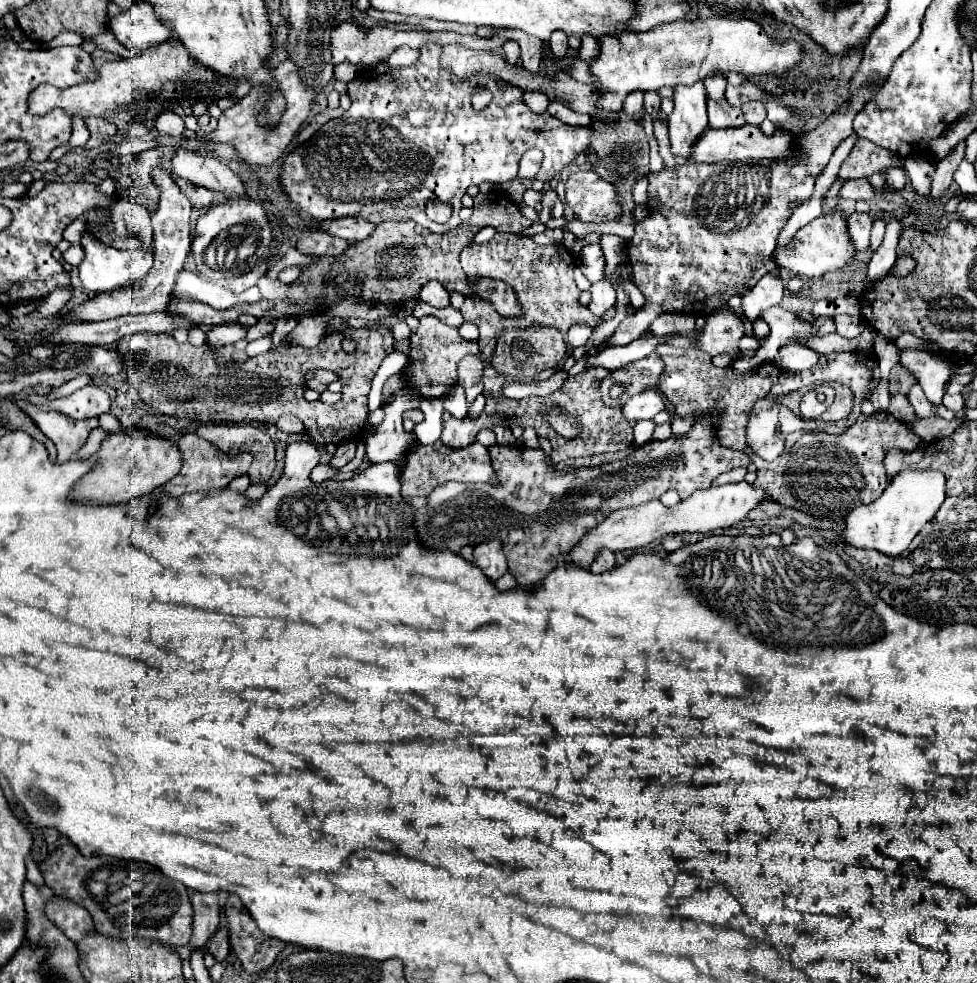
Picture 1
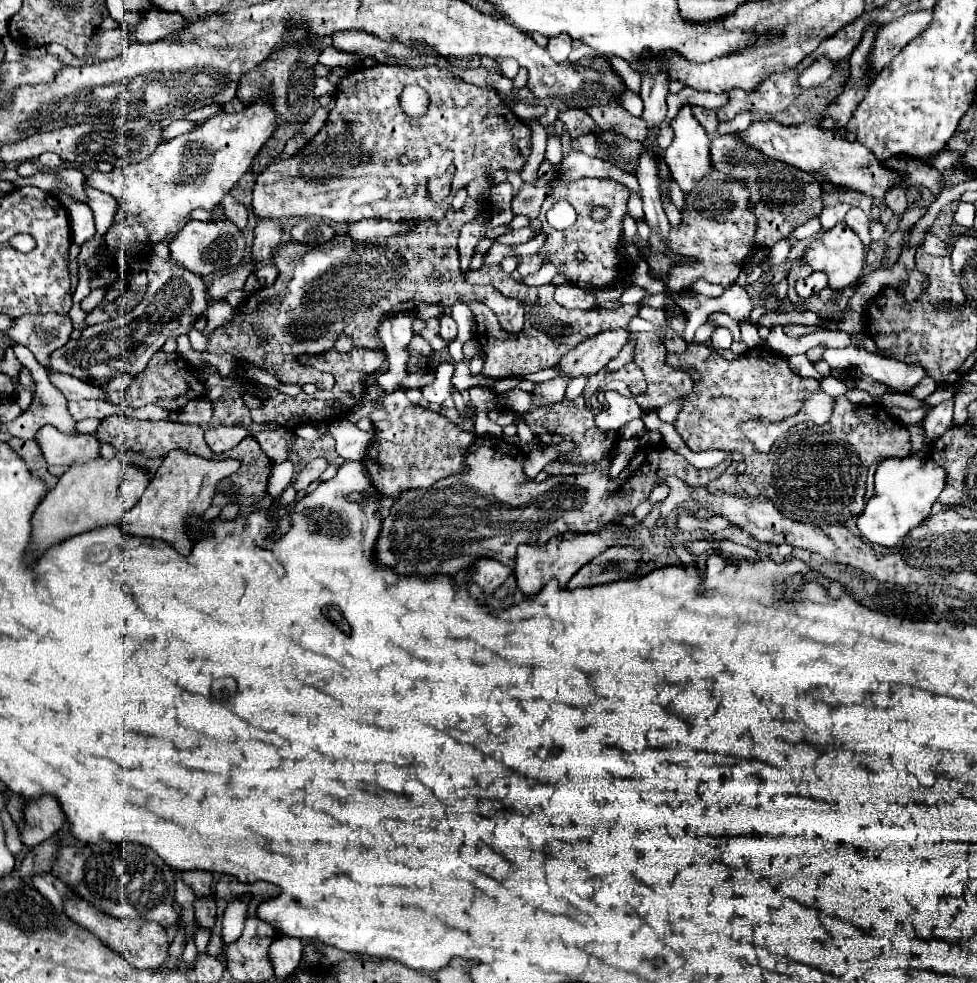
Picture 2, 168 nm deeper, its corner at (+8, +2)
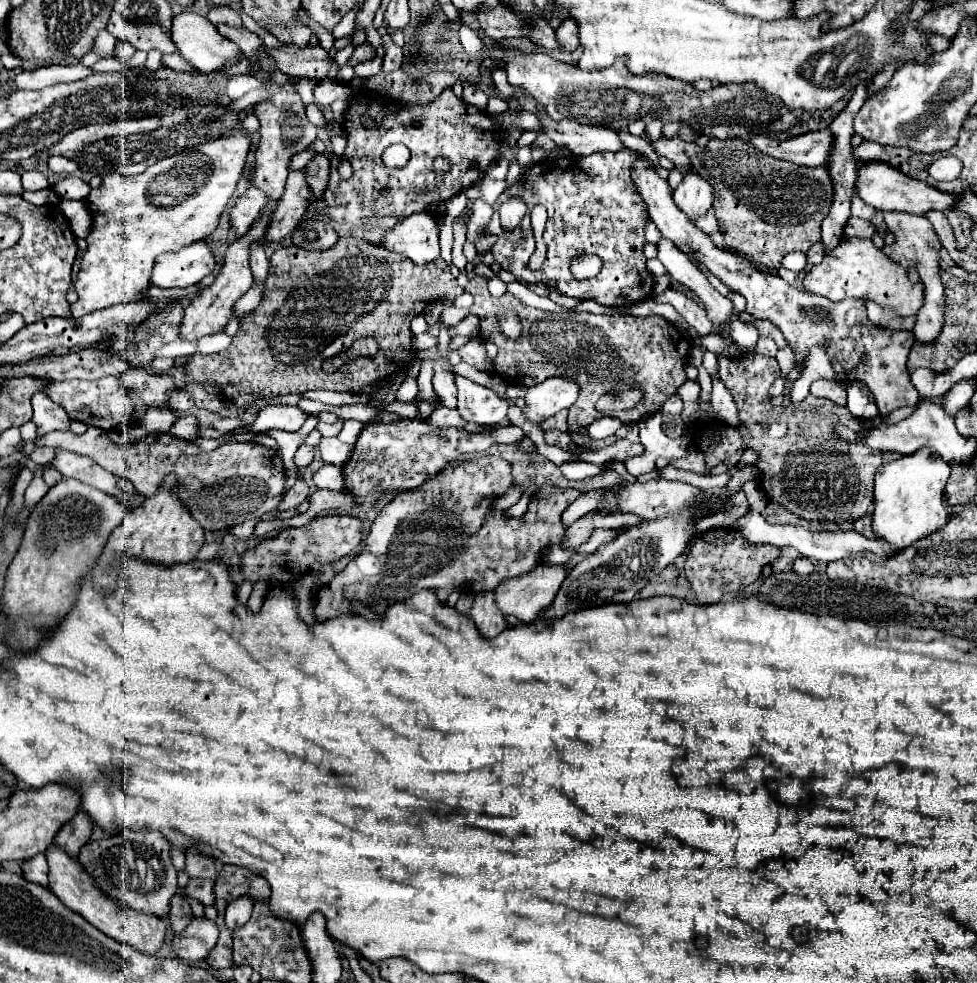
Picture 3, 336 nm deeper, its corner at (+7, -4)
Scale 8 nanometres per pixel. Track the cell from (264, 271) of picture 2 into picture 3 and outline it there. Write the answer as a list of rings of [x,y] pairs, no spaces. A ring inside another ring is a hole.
[[[253,285],[237,303],[235,303],[235,309],[233,309],[233,313],[235,313],[235,317],[237,317],[237,321],[241,321],[245,315],[249,315],[259,303],[261,303],[261,297],[263,297],[263,291],[265,291],[265,287],[263,285]]]

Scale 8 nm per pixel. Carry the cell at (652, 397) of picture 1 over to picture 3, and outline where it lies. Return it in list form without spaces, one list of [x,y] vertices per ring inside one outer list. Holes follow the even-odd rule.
[[[605,415],[605,417],[601,417],[601,419],[595,419],[595,421],[587,427],[587,433],[589,433],[591,439],[601,441],[601,439],[609,439],[609,437],[613,437],[615,431],[617,431],[621,425],[623,425],[623,423],[621,423],[619,419]]]

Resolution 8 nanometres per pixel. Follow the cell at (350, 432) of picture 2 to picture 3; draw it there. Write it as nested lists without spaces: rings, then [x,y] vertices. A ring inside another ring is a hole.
[[[321,437],[321,441],[317,443],[319,451],[321,451],[321,459],[325,463],[331,465],[343,465],[345,459],[349,459],[349,455],[353,453],[353,445],[345,445],[341,443],[337,437]]]

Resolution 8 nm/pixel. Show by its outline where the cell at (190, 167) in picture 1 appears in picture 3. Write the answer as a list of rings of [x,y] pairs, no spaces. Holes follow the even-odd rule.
[[[253,245],[253,251],[251,251],[251,271],[253,271],[253,277],[255,277],[257,285],[261,285],[267,279],[269,259],[265,255],[263,245]]]

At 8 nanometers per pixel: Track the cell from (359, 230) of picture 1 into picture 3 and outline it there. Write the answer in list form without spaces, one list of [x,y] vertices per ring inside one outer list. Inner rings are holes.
[[[413,213],[383,237],[383,247],[407,255],[419,265],[431,263],[441,255],[437,221],[427,213]]]

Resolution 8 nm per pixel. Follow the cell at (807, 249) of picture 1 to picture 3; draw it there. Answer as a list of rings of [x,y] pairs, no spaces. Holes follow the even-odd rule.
[[[841,239],[841,247],[837,247],[833,255],[827,255],[821,265],[809,271],[803,287],[831,301],[843,301],[847,297],[875,301],[881,307],[895,309],[901,317],[917,315],[925,299],[923,283],[909,281],[907,269],[891,261],[881,249],[871,243],[871,239]]]

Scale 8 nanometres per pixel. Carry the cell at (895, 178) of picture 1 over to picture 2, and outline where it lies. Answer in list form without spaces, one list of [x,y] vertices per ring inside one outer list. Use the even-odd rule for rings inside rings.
[[[896,185],[892,187],[888,193],[886,193],[886,205],[896,213],[896,215],[902,215],[906,211],[906,189]]]

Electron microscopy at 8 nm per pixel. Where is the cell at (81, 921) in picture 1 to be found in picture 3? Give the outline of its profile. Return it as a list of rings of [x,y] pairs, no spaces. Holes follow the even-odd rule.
[[[39,853],[39,855],[23,861],[21,869],[23,869],[23,877],[27,881],[33,881],[37,885],[47,887],[47,859],[45,859],[45,853]]]

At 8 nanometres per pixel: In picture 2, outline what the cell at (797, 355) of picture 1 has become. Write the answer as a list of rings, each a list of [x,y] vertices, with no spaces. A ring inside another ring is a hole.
[[[854,347],[826,349],[824,359],[830,363],[830,367],[838,367],[838,369],[860,367],[864,375],[870,375],[872,379],[884,383],[886,387],[902,395],[910,395],[916,383],[926,375],[924,369],[920,369],[920,365],[906,365],[904,361],[886,359]]]

